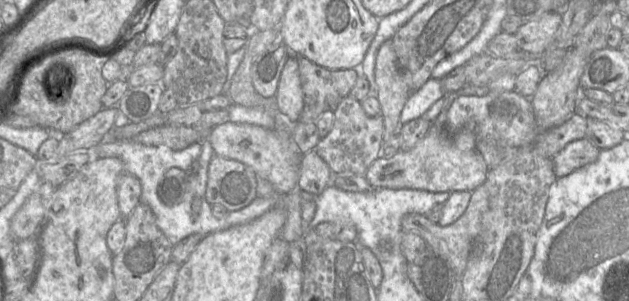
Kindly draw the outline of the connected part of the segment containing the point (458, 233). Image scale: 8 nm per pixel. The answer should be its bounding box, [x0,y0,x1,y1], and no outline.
[401,184,489,279]

